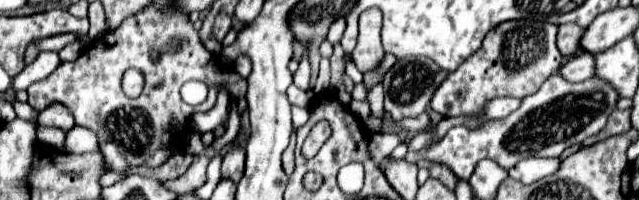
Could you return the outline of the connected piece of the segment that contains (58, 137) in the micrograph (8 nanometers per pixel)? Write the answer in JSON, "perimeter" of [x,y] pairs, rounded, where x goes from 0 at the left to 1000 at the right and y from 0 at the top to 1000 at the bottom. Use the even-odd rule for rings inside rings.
{"perimeter":[[[61,630],[58,640],[58,700],[74,740],[83,740],[89,760],[105,760],[102,750],[102,660],[92,650],[92,640],[67,640],[67,630]]]}

